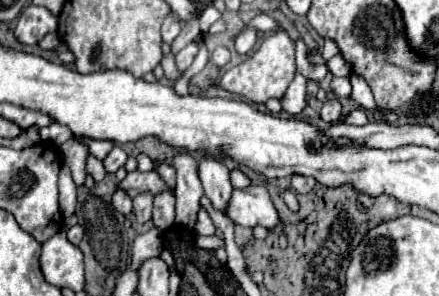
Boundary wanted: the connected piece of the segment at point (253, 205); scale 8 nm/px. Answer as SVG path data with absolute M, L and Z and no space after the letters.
M250 185L246 189L234 189L232 201L228 201L228 209L224 209L226 217L244 227L262 225L272 229L278 225L278 213L274 203L262 185Z

